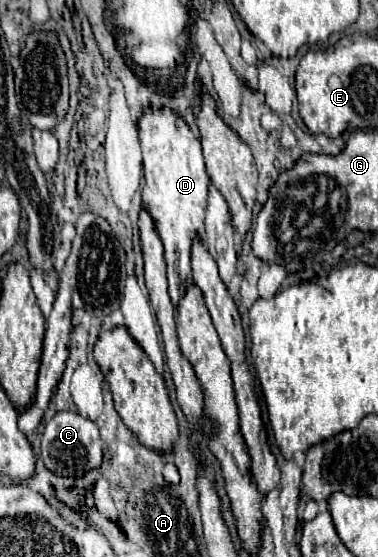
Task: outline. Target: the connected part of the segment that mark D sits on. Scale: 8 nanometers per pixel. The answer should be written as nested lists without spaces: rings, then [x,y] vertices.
[[[170,109],[146,111],[138,123],[140,145],[144,153],[144,189],[142,205],[152,221],[156,223],[156,233],[164,243],[168,293],[178,307],[184,291],[194,285],[192,281],[192,243],[204,239],[204,207],[208,205],[208,173],[204,167],[202,147],[198,137],[190,127]]]

